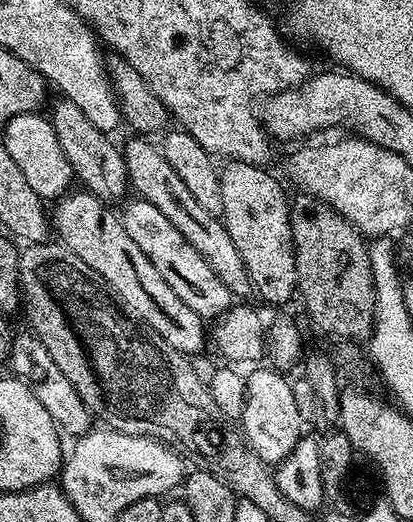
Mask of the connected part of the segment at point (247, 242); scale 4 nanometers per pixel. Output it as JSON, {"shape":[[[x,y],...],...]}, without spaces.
{"shape":[[[229,160],[228,165],[225,169],[221,168],[219,170],[220,176],[220,185],[221,185],[221,195],[222,195],[222,220],[226,231],[230,231],[230,239],[234,239],[234,247],[238,247],[238,255],[242,259],[242,263],[246,267],[246,271],[250,275],[252,280],[252,287],[255,293],[255,296],[258,298],[261,297],[264,301],[269,301],[272,305],[284,305],[287,303],[291,297],[294,297],[294,294],[297,292],[296,288],[296,248],[292,242],[292,228],[290,227],[290,215],[288,214],[288,207],[290,204],[289,194],[284,194],[284,189],[267,173],[267,168],[251,165],[245,161],[234,161]]]}

